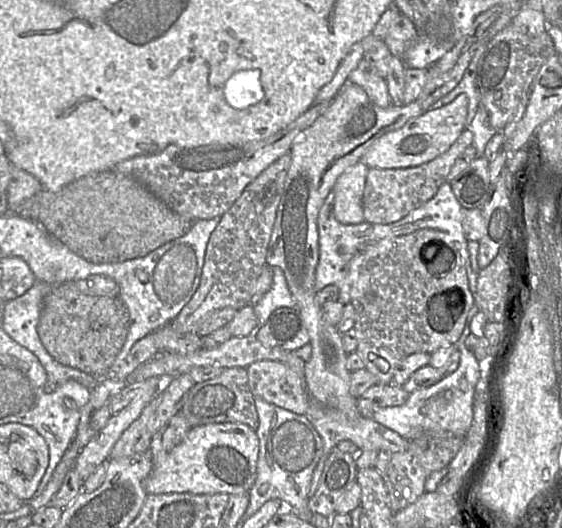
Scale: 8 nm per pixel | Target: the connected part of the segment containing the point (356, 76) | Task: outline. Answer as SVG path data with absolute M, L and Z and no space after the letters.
M364 58L349 74L349 81L361 86L369 98L382 108L388 107L391 102L387 81Z

